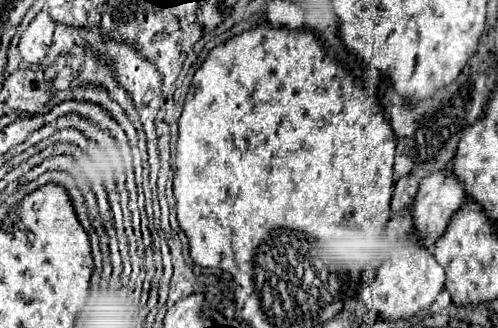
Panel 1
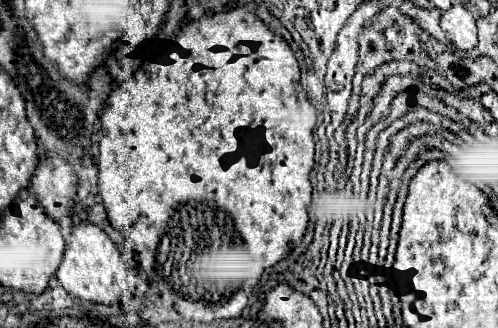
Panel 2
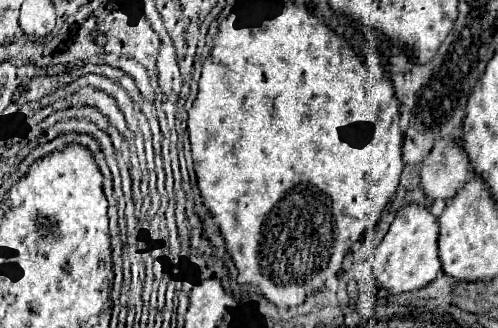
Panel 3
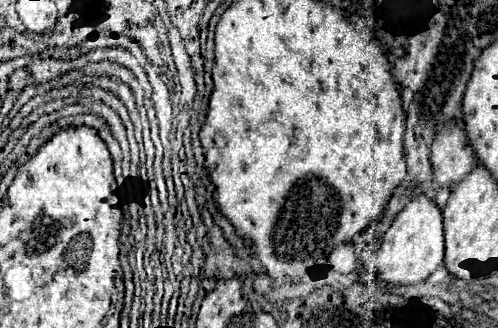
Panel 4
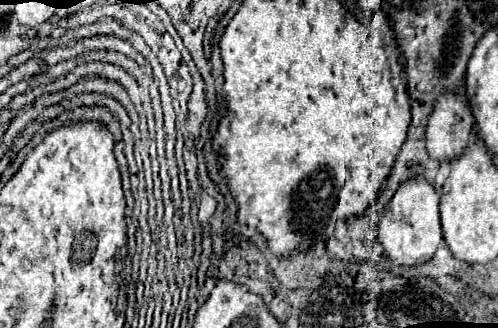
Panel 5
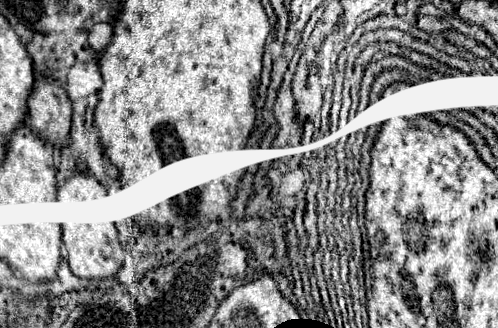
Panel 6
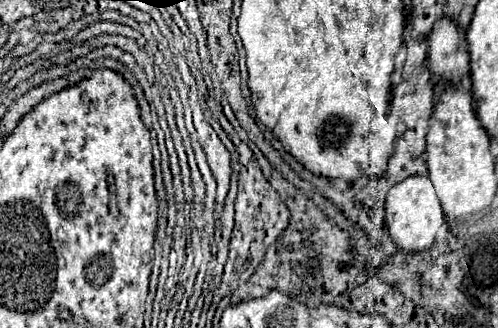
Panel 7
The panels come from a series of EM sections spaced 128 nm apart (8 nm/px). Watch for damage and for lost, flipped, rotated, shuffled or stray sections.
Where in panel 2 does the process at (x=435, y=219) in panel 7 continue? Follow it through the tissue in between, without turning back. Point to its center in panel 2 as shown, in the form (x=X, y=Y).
(x=90, y=270)

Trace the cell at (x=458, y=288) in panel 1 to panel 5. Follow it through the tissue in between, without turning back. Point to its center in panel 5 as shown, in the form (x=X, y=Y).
(x=476, y=212)

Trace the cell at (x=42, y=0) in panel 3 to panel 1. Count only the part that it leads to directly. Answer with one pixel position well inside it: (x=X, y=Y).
(x=34, y=47)

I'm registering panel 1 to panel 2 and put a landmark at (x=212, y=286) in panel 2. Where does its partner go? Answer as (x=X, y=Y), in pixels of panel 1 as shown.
(x=284, y=288)

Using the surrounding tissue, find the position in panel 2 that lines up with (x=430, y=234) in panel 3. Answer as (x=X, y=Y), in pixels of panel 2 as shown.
(x=67, y=234)

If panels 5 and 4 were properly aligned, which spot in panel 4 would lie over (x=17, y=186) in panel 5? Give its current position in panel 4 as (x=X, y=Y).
(x=20, y=177)

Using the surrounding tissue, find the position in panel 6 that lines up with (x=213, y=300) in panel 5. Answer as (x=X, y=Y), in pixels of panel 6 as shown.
(x=285, y=291)

